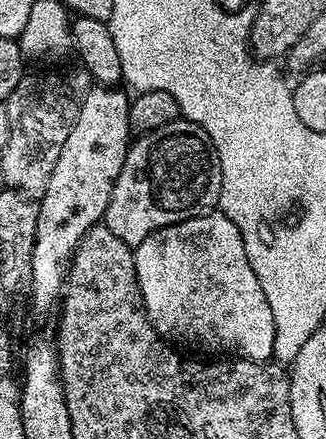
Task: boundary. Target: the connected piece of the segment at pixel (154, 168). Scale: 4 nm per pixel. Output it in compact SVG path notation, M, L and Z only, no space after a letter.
M169 134L161 138L141 158L136 166L133 160L126 161L121 175L111 192L109 207L105 209L104 225L119 240L135 248L149 234L163 230L166 226L175 226L192 218L202 218L204 214L216 211L221 201L221 165L213 144L208 138L197 134Z

